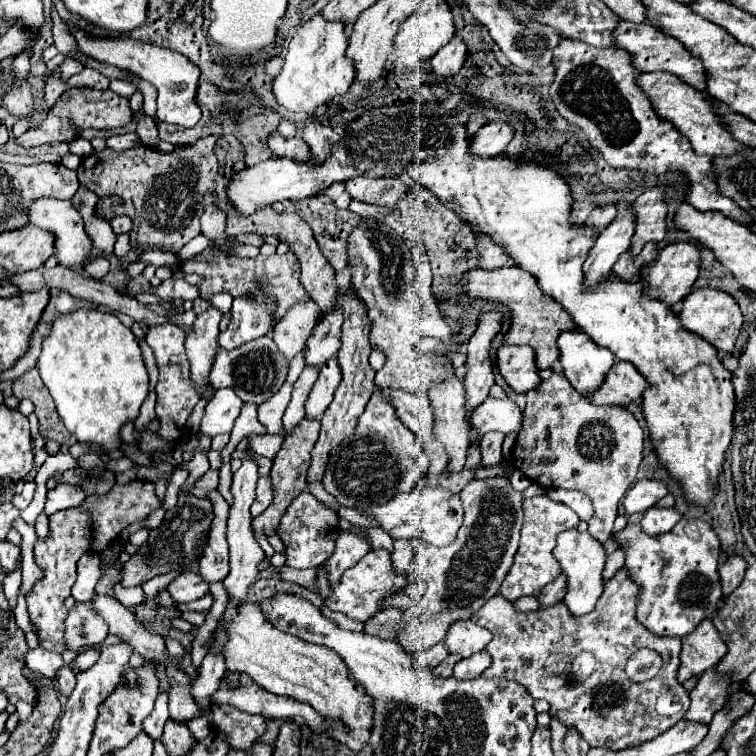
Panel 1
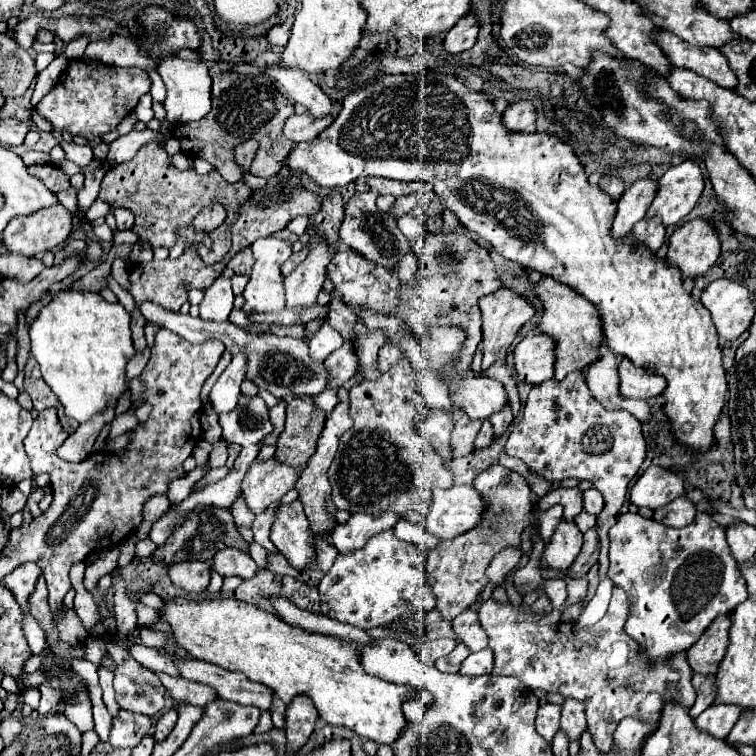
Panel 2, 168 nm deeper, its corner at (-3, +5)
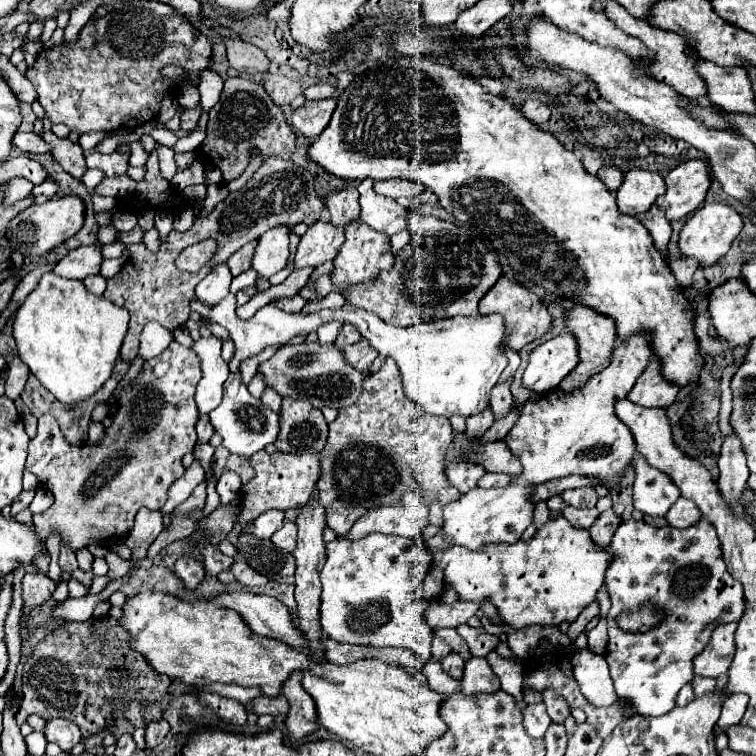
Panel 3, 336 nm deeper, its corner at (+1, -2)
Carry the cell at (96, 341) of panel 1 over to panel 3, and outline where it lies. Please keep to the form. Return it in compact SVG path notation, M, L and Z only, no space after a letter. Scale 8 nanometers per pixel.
M44 273L14 317L20 359L66 407L90 399L112 375L128 329L128 311L86 291L82 281Z

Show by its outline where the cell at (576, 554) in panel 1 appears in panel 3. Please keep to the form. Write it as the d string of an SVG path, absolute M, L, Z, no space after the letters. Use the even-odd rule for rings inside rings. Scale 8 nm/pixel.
M562 515L550 519L528 543L488 545L488 549L480 551L468 551L458 545L446 551L432 551L432 563L444 571L444 579L454 585L460 601L480 603L488 597L514 629L574 621L596 599L611 559L605 548L590 541L586 529L572 527ZM582 587L586 594L577 594Z

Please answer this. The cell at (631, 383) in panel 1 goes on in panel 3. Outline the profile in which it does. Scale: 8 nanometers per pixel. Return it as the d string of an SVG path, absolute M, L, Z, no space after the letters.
M652 359L652 363L646 365L644 373L636 379L636 385L632 387L632 391L628 393L626 399L634 401L636 405L642 405L642 407L672 405L672 401L676 401L676 397L678 397L678 387L668 383L660 375L658 367L660 367L660 363L656 359Z

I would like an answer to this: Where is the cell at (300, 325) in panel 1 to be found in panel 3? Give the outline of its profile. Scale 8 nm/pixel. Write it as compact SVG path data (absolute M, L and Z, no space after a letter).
M316 221L314 225L308 227L308 231L300 239L300 245L294 257L296 267L316 269L326 261L332 261L342 243L344 243L344 229L334 227L328 221Z

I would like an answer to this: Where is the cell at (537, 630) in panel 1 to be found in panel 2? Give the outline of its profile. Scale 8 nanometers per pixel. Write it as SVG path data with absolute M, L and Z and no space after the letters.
M614 586L610 608L606 616L590 626L576 628L576 622L558 622L552 626L538 626L542 614L534 614L528 606L498 604L488 600L478 610L480 624L490 638L494 652L494 674L514 676L530 690L542 688L562 696L576 698L586 708L588 730L600 752L612 750L612 730L624 716L636 716L636 706L650 694L666 694L678 686L684 706L692 706L696 692L692 688L692 668L686 662L686 654L672 662L640 662L636 658L636 644L624 634L624 622L628 616L628 596Z

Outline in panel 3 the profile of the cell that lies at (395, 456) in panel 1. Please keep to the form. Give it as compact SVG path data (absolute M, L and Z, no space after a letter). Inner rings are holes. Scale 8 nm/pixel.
M388 357L386 359L386 363L382 365L382 369L378 371L378 373L374 373L374 375L370 375L368 377L368 381L364 381L364 389L362 389L362 395L360 395L360 399L354 403L354 405L350 405L350 407L344 407L344 409L340 409L338 411L338 417L332 421L332 423L328 423L328 441L326 441L326 445L324 445L324 449L320 451L320 457L322 457L322 485L320 485L320 499L324 497L324 507L326 507L326 513L328 513L328 525L336 531L336 535L338 537L342 537L352 525L354 525L354 521L356 519L360 519L364 513L368 513L370 509L376 509L376 507L380 507L380 505L394 505L396 501L400 501L400 497L404 495L404 493L408 493L408 491L420 491L422 495L424 495L424 499L426 499L426 505L428 505L428 509L430 509L430 525L436 525L436 527L442 527L442 507L446 505L446 503L450 503L450 501L454 501L456 497L460 497L460 491L456 489L456 487L452 487L450 483L448 483L448 479L446 479L446 475L444 475L444 453L446 453L446 447L452 443L452 427L450 427L450 421L446 419L446 417L440 417L440 415L430 415L430 413L424 413L418 405L412 405L412 401L408 401L408 397L404 397L404 389L402 389L402 385L400 385L400 373L398 373L398 369L396 369L396 363ZM326 495L336 495L334 497L334 501L332 501L332 507L330 505L326 505L326 499L332 499L332 497L326 497Z

